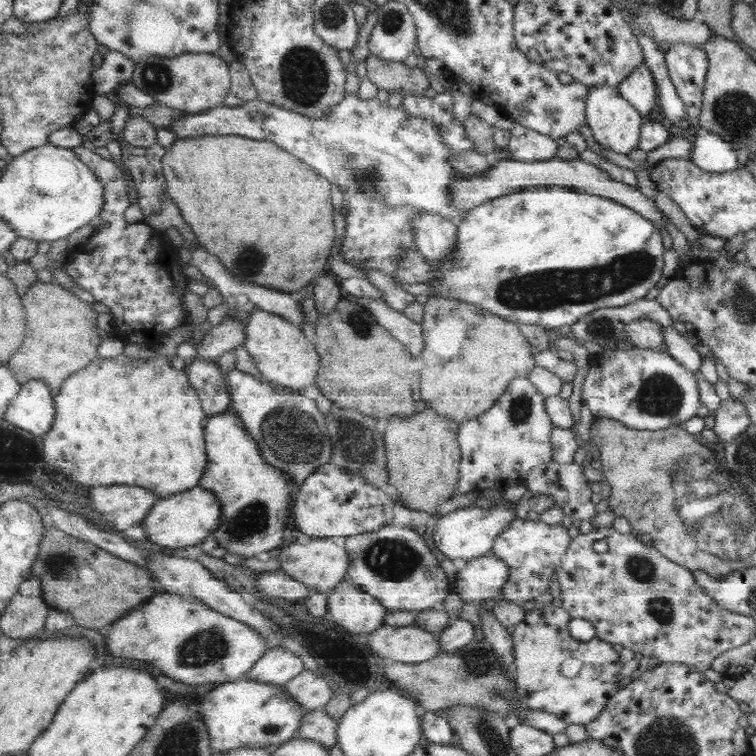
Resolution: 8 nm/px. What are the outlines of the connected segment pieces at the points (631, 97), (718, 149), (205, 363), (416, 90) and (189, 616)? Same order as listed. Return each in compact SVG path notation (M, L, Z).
M641 62L637 69L633 69L616 88L642 118L648 116L657 105L655 80L645 67L645 62Z
M697 131L691 141L692 149L687 159L697 168L709 173L725 173L739 166L732 144L716 134Z
M194 357L186 366L189 380L201 397L205 414L210 417L223 413L233 404L227 375L217 361Z
M369 55L365 60L367 79L389 94L423 95L431 86L430 78L421 68L409 68L401 61L387 61L375 55Z
M160 593L153 596L145 606L138 606L112 624L113 630L107 634L105 640L111 656L145 662L158 670L163 670L165 676L189 684L213 684L213 682L221 684L237 681L246 677L265 656L267 650L273 648L273 644L268 644L252 626L241 622L240 619L221 614L199 598L190 595Z

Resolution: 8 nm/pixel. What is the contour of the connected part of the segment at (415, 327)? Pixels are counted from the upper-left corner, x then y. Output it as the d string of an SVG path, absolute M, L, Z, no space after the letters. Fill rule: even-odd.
M346 295L346 298L358 300L373 317L377 319L383 327L399 340L404 343L408 350L415 356L421 356L425 348L425 338L423 338L423 330L421 323L414 322L404 313L399 312L388 305L385 301L373 299L359 299L356 296Z

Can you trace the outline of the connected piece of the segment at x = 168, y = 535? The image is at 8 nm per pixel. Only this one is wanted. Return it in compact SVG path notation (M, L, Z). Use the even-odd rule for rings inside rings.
M201 485L159 500L143 521L143 528L151 543L172 551L185 546L201 545L205 538L215 535L224 517L220 498L212 490L205 490Z

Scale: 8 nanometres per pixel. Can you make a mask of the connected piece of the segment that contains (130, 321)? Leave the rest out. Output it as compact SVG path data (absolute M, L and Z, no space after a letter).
M82 145L72 149L105 184L106 206L100 226L93 230L88 241L66 252L68 263L63 269L80 288L110 308L112 334L117 339L125 345L145 344L157 349L163 343L166 331L185 325L189 320L183 307L183 296L189 292L190 278L185 276L185 265L178 257L179 248L165 244L161 232L153 226L127 222L125 213L131 205L129 188L115 162Z

